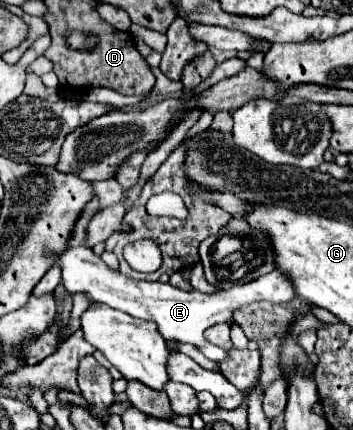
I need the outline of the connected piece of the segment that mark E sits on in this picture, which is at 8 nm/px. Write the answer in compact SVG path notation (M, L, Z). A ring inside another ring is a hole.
M66 246L60 254L46 250L46 254L54 260L56 266L62 270L62 284L68 292L86 292L92 300L108 304L116 310L122 310L134 318L154 322L158 326L158 332L164 338L174 338L180 342L194 344L204 356L208 356L214 362L228 360L228 352L222 352L216 346L208 346L204 340L204 330L216 322L230 322L232 312L244 304L260 302L260 300L274 300L276 296L292 296L292 286L280 272L270 272L266 276L260 276L248 284L234 284L234 288L218 294L202 294L198 290L184 292L172 284L162 282L140 282L134 278L122 276L118 270L110 270L90 248L86 246Z

